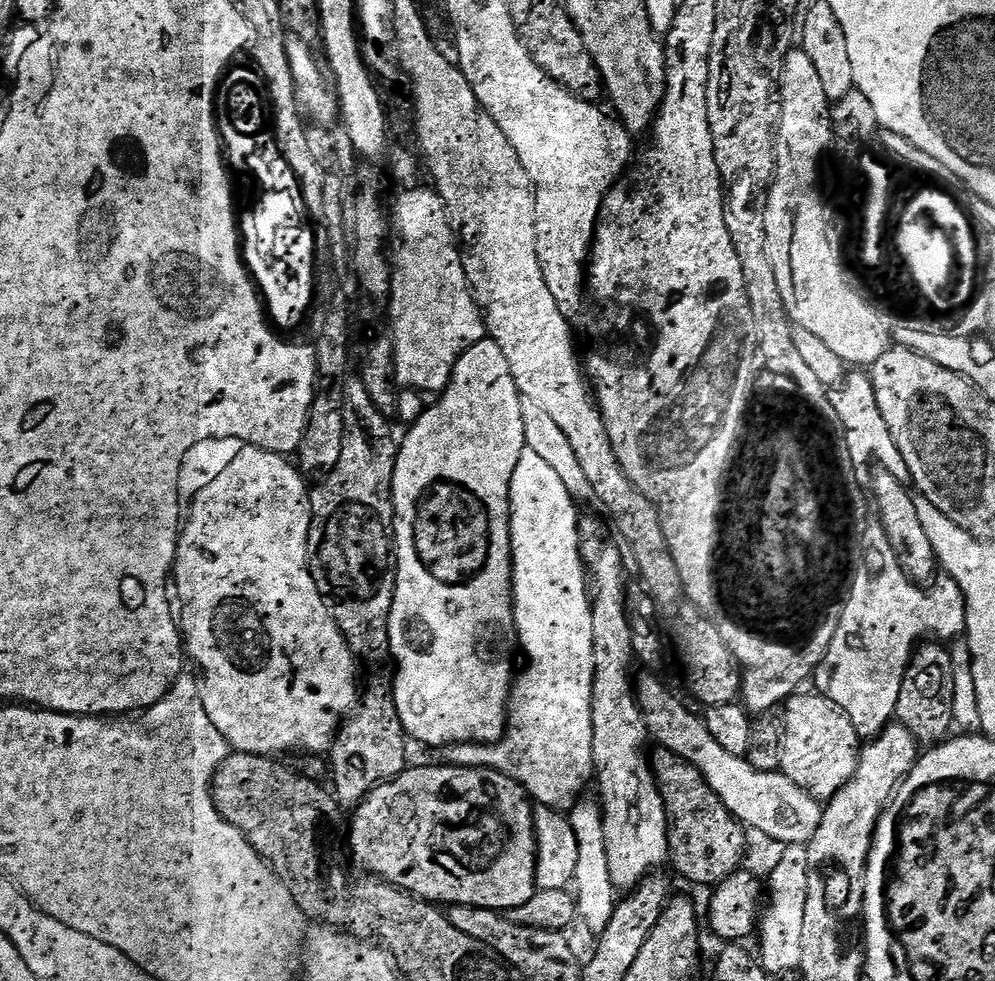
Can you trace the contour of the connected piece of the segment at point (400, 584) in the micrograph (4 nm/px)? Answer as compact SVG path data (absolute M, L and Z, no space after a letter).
M491 338L480 340L470 350L458 358L452 371L452 381L444 389L436 403L425 407L424 413L416 420L416 425L408 432L408 437L398 444L396 465L392 475L392 510L394 519L390 529L394 537L394 571L396 585L392 591L392 609L388 615L388 652L396 659L396 688L391 689L396 702L398 718L405 733L420 744L433 744L440 750L445 745L493 744L503 735L506 723L506 707L514 679L514 644L504 633L504 624L512 621L511 581L512 551L508 526L508 487L514 474L514 466L525 450L522 416L519 414L519 390L514 386L514 378L506 363L506 354L498 350Z

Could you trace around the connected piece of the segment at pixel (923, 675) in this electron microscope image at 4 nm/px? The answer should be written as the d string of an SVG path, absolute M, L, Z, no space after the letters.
M924 642L912 653L908 669L898 694L898 706L895 719L916 741L924 746L935 746L953 731L954 721L954 670L952 669L952 653L943 643Z

